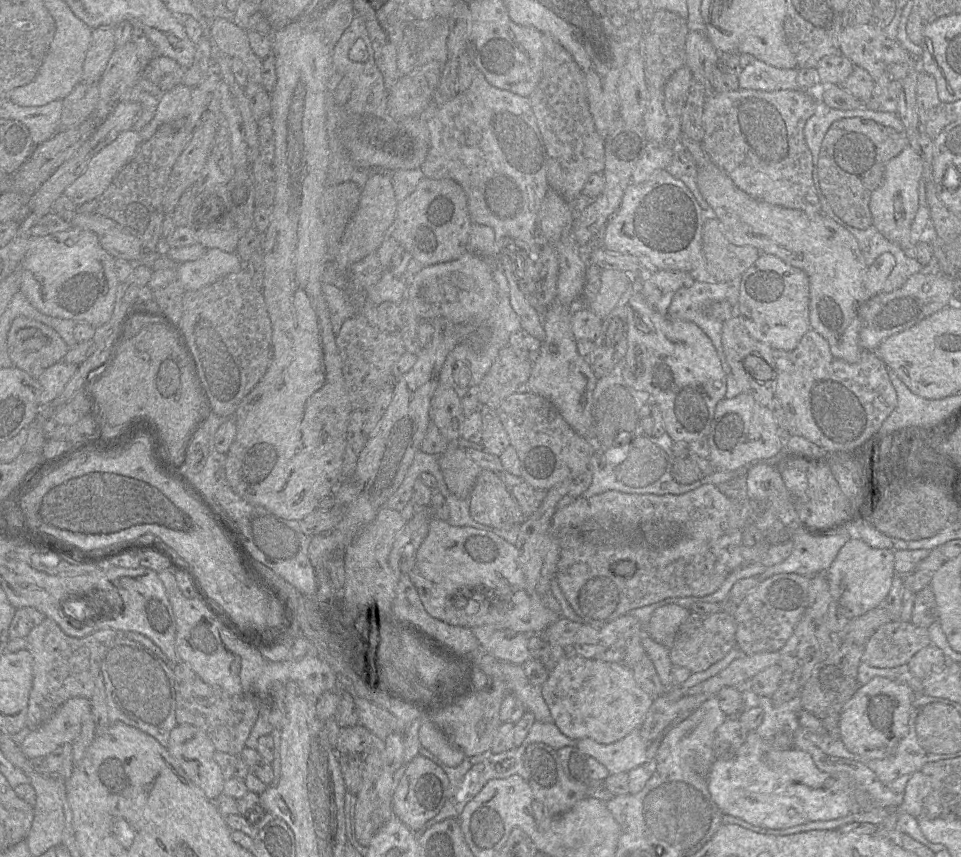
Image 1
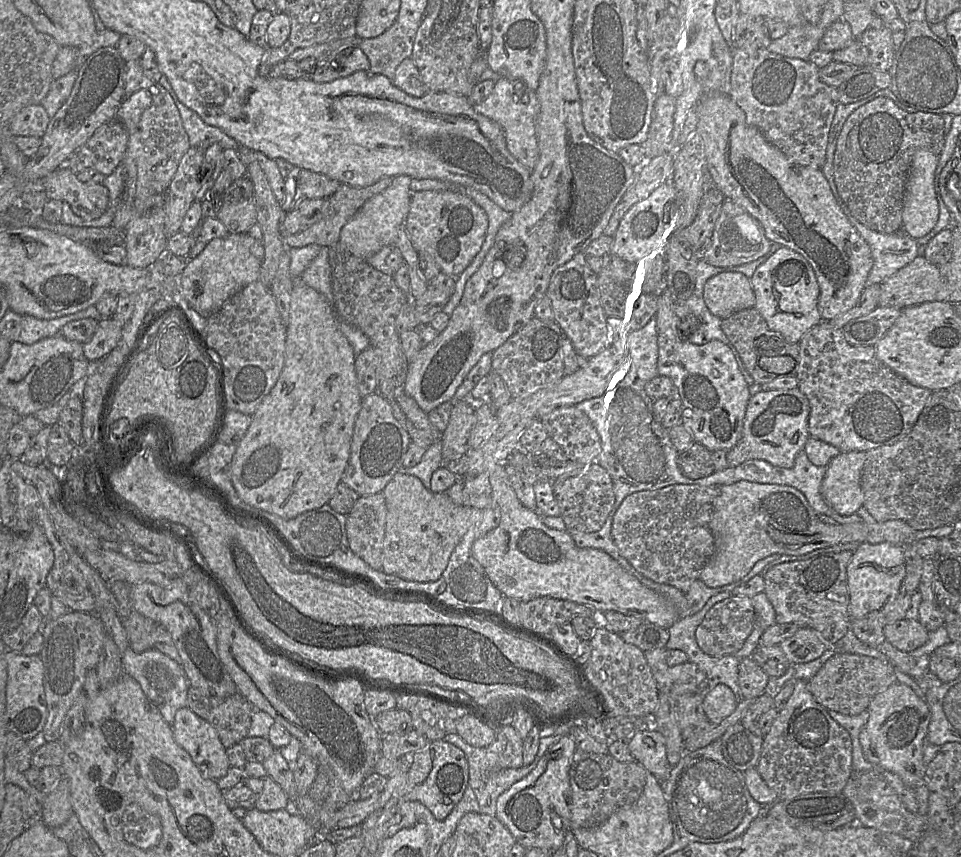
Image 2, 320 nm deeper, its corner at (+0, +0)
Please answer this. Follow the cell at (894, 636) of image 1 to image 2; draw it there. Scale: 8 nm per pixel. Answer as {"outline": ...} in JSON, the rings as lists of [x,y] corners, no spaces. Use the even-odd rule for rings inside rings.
{"outline":[[[900,619],[883,628],[885,641],[903,652],[911,652],[922,646],[928,631],[918,620]]]}

